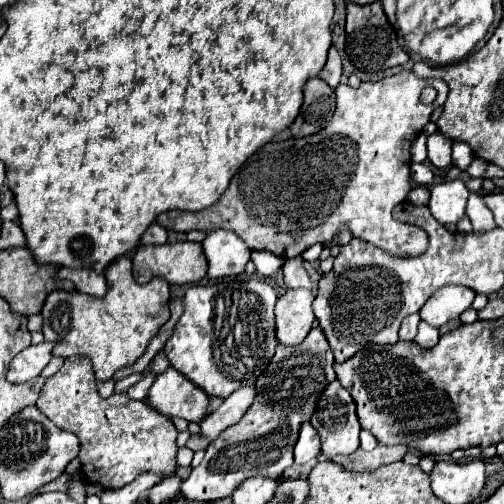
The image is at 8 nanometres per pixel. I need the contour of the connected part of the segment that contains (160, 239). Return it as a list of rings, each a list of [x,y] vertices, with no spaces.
[[[151,224],[141,238],[141,244],[165,244],[165,242],[167,242],[167,230],[159,224]]]

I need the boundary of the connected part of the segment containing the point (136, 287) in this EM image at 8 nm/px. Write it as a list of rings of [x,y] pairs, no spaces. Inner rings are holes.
[[[119,258],[115,262],[117,264],[111,264],[105,270],[107,294],[103,298],[87,296],[81,292],[55,290],[47,296],[45,306],[41,310],[43,336],[47,342],[55,342],[53,356],[91,358],[97,380],[109,380],[119,368],[131,366],[135,358],[141,358],[151,338],[169,320],[171,294],[167,280],[153,278],[147,284],[137,284],[127,264],[119,264],[131,260]]]

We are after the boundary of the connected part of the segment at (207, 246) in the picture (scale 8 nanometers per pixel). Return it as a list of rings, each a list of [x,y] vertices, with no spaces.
[[[231,230],[209,232],[203,240],[203,250],[209,262],[209,278],[237,276],[245,270],[245,264],[251,258],[251,250],[243,240]]]

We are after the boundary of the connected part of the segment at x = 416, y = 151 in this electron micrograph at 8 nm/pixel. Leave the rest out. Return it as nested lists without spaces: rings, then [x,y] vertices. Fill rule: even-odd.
[[[421,133],[413,141],[411,146],[411,161],[413,163],[421,163],[427,158],[426,140],[427,136]]]

